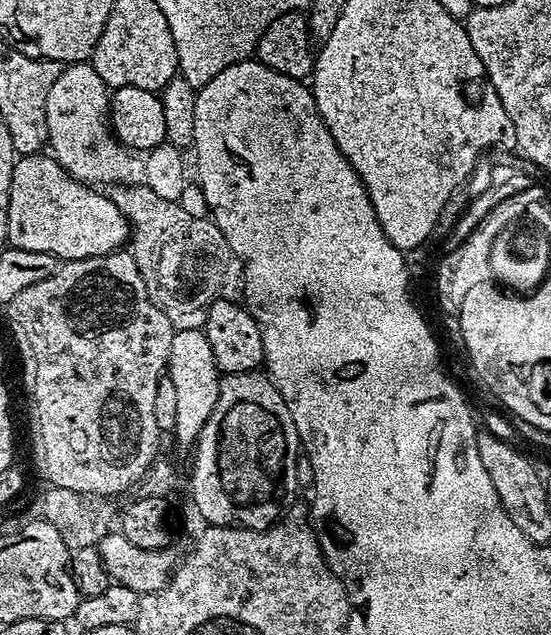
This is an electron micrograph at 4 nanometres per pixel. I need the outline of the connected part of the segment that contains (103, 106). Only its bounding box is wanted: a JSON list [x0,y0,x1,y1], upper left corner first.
[46,63,141,186]

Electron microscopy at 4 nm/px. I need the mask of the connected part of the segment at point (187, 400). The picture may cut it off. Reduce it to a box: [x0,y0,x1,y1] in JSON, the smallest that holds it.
[166,328,222,449]

